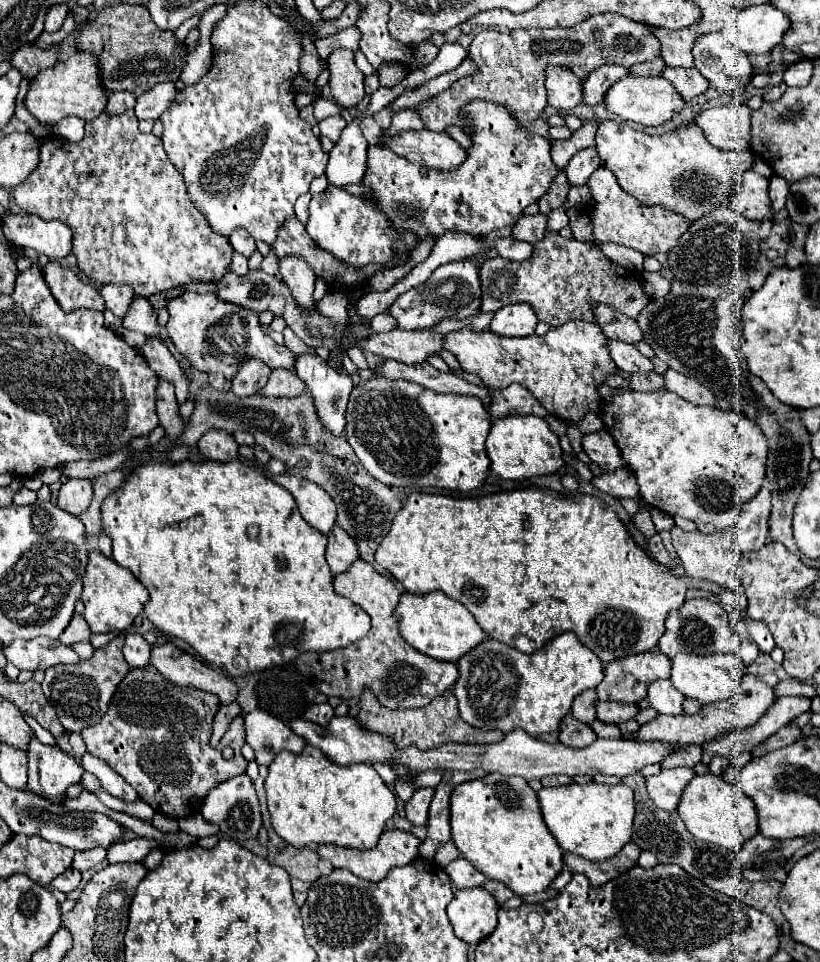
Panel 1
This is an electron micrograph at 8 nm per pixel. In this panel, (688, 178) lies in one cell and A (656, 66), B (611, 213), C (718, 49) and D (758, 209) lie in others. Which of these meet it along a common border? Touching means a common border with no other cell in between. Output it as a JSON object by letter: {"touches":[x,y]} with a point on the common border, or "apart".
{"A":"apart","B":{"touches":[640,200]},"C":"apart","D":{"touches":[730,191]}}

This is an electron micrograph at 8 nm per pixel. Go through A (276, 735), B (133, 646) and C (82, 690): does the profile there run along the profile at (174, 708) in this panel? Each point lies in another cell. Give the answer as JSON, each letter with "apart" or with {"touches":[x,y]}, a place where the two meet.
{"A":{"touches":[244,728]},"B":{"touches":[140,667]},"C":{"touches":[108,702]}}

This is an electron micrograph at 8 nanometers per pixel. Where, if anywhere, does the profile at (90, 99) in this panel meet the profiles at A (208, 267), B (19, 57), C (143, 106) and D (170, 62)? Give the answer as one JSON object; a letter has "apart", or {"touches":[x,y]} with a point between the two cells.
{"A":{"touches":[95,117]},"B":{"touches":[45,69]},"C":"apart","D":{"touches":[100,67]}}

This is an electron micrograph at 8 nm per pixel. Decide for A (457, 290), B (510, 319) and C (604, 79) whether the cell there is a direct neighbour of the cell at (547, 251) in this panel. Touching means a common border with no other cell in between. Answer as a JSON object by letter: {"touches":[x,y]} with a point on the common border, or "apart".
{"A":{"touches":[480,288]},"B":{"touches":[521,302]},"C":"apart"}

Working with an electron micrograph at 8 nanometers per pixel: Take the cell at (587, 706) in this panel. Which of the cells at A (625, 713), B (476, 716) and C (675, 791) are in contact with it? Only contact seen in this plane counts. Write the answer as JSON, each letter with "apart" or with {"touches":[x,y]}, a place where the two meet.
{"A":{"touches":[595,708]},"B":{"touches":[577,695]},"C":"apart"}

